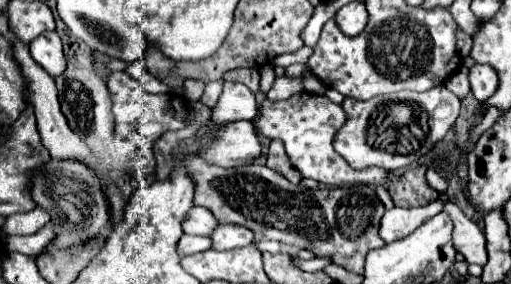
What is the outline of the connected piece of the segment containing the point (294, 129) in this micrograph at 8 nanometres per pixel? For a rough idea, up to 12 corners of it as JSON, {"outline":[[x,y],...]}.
{"outline":[[326,96],[266,100],[254,120],[282,140],[304,178],[386,186],[380,168],[354,170],[334,152],[346,122]]}

